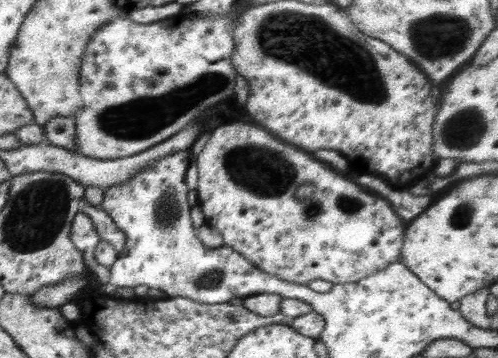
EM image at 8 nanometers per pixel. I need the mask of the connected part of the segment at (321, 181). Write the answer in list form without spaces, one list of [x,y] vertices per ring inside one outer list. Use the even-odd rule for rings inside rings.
[[[229,123],[225,126],[218,126],[210,133],[210,138],[196,157],[194,163],[198,170],[197,204],[204,214],[205,224],[216,228],[222,234],[224,244],[242,254],[262,271],[302,285],[307,285],[311,280],[317,279],[327,280],[333,284],[360,281],[361,278],[368,277],[378,270],[383,270],[388,264],[395,262],[400,255],[406,224],[396,215],[396,211],[393,210],[390,203],[381,196],[366,191],[357,182],[349,181],[349,179],[335,173],[320,160],[311,158],[309,152],[291,143],[277,140],[273,136],[275,135],[269,134],[269,130],[259,128],[256,125],[251,126],[250,123]]]

